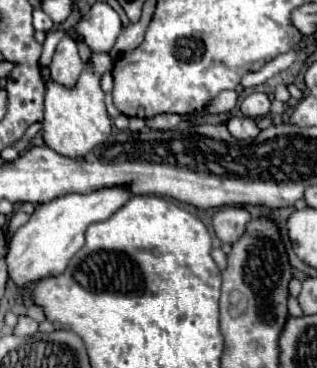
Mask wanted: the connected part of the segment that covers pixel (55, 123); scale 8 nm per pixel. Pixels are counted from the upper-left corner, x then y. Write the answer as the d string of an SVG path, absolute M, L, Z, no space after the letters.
M91 54L89 62L85 64L77 84L73 88L65 88L57 82L47 82L45 94L45 120L43 120L43 140L51 150L65 154L69 158L81 158L93 150L93 146L105 142L111 134L111 118L105 108L105 92L101 90L101 76L111 72L113 60L109 54Z

